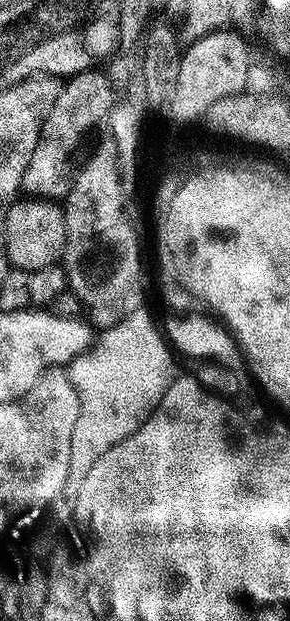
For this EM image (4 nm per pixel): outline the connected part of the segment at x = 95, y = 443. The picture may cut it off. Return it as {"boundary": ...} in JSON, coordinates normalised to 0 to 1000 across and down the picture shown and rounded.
{"boundary":[[[483,496],[445,502],[445,509],[431,509],[431,515],[417,515],[400,525],[352,533],[310,560],[248,578],[238,585],[238,601],[252,625],[272,639],[266,689],[252,689],[252,709],[238,715],[234,771],[248,778],[283,776],[307,754],[321,754],[321,747],[334,747],[334,741],[348,741],[348,734],[362,734],[376,721],[445,704],[534,662],[534,654],[555,638],[569,638],[607,601],[590,570],[597,572],[597,564],[566,533],[534,527],[534,519],[503,496]]]}

